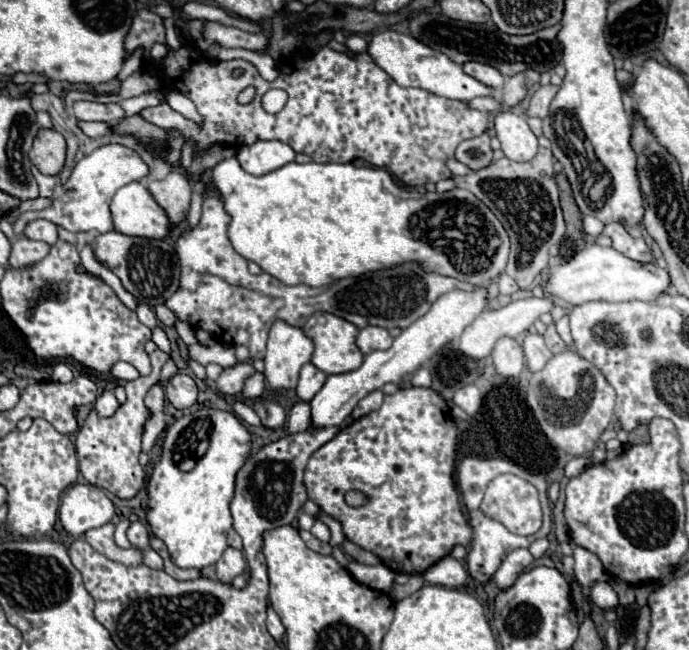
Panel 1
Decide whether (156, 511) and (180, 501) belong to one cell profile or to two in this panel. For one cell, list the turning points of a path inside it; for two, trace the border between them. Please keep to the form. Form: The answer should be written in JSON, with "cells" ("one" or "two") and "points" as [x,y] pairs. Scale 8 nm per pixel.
{"cells":"one","points":[[168,503]]}

